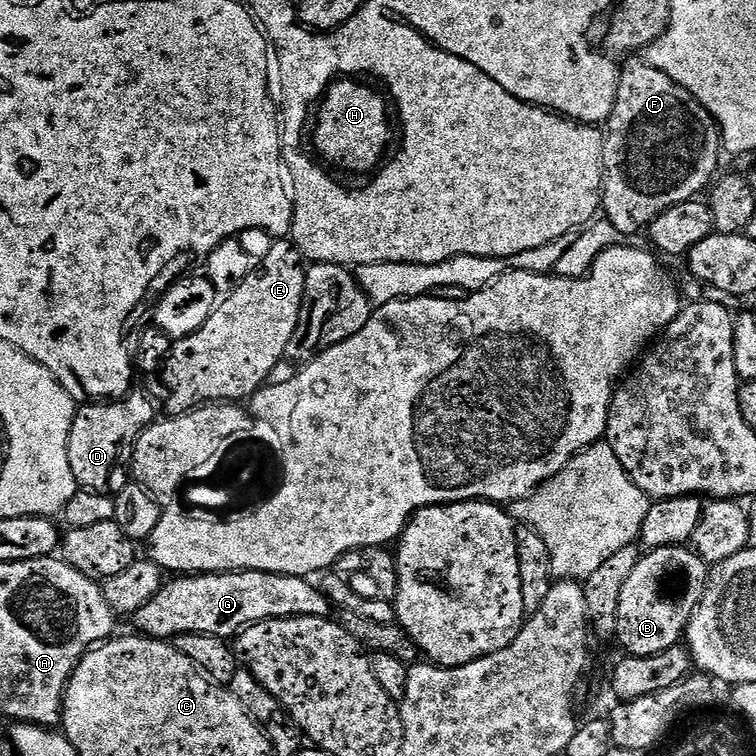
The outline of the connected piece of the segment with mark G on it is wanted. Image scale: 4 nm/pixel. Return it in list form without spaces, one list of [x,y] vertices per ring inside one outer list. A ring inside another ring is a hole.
[[[202,572],[180,574],[161,583],[158,594],[136,611],[135,631],[153,640],[175,641],[182,634],[235,637],[263,620],[291,616],[331,617],[334,605],[311,579],[273,572]]]

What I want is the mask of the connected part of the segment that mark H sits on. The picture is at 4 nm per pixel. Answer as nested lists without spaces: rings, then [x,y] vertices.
[[[337,78],[328,85],[318,104],[320,113],[317,116],[315,113],[314,116],[316,129],[312,132],[312,140],[316,143],[317,153],[315,152],[315,155],[325,165],[331,166],[333,169],[341,168],[344,172],[368,172],[367,174],[372,174],[381,167],[382,161],[389,155],[388,147],[391,144],[393,147],[392,128],[394,132],[394,116],[390,111],[389,97],[379,87],[376,87],[377,89],[371,88],[370,85],[363,84],[363,82],[368,83],[360,78]]]

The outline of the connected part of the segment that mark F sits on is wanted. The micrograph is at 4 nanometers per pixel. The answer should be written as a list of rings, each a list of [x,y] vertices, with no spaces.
[[[642,58],[625,59],[619,65],[619,70],[620,77],[618,78],[618,86],[616,87],[616,101],[614,102],[612,117],[608,119],[606,125],[606,135],[604,138],[602,212],[616,230],[620,230],[622,234],[631,237],[643,233],[647,229],[648,224],[654,222],[654,218],[658,218],[658,214],[662,214],[662,210],[670,210],[670,206],[678,206],[678,202],[697,199],[713,183],[714,177],[717,175],[716,167],[720,164],[720,156],[722,157],[722,145],[720,142],[720,128],[716,125],[715,118],[686,89],[678,86],[678,82],[674,82],[666,74],[662,74],[662,70],[650,66]]]

